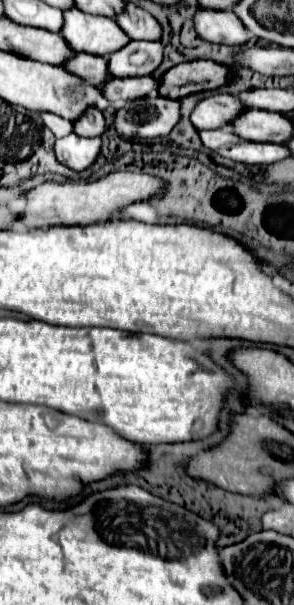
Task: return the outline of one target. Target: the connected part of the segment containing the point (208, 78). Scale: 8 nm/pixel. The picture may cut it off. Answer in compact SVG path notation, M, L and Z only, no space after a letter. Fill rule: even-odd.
M193 60L185 64L177 64L169 72L163 74L159 82L159 96L179 100L193 92L215 90L229 80L229 68L223 64L215 64L211 60Z

